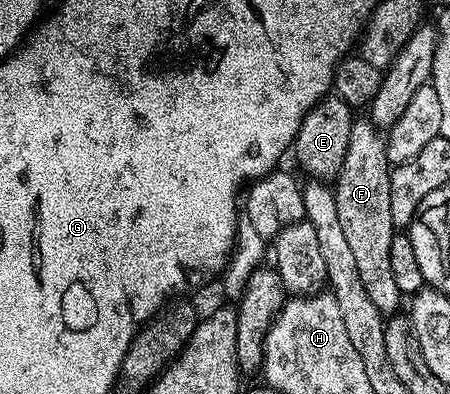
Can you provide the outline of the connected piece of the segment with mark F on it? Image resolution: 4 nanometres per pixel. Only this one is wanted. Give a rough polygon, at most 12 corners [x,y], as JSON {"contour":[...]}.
{"contour":[[353,119],[334,181],[338,222],[381,314],[401,311],[390,271],[388,149]]}

